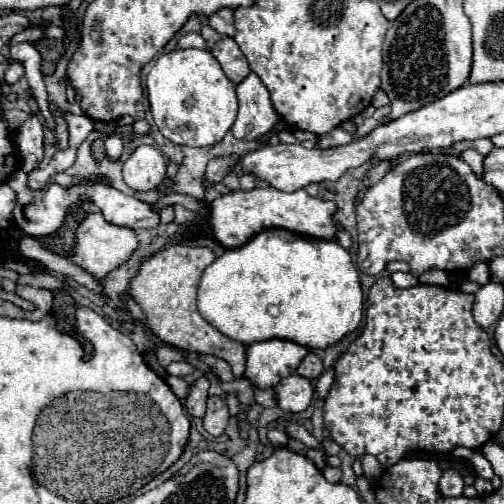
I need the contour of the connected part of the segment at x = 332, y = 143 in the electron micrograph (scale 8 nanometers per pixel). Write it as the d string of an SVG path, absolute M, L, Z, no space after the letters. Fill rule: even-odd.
M336 127L336 129L332 129L330 133L326 133L326 135L320 137L318 147L322 147L322 149L338 147L338 145L346 145L346 143L350 143L352 139L354 139L354 137L352 137L348 131L342 131L340 127Z

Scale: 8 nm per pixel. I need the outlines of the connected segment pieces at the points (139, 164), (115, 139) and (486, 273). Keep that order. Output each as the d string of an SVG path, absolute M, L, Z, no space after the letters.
M140 145L124 163L124 181L130 189L150 191L156 189L166 179L166 161L164 155L150 147Z
M114 133L108 135L108 139L106 139L106 155L108 155L108 159L110 159L112 163L116 163L116 161L120 159L122 151L124 151L122 137L120 137L120 135L114 135Z
M476 263L470 271L468 271L468 279L478 283L478 285L486 285L490 281L490 267L486 263Z

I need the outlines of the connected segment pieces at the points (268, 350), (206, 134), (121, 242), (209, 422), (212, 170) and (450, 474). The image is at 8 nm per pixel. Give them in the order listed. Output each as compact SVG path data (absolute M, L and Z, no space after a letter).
M286 339L252 343L246 349L246 379L256 387L274 387L280 379L296 373L310 349Z
M174 49L160 55L146 75L146 91L154 123L160 133L176 145L214 145L222 141L236 119L236 85L206 49Z
M92 213L92 215L86 215L86 219L82 219L82 223L76 227L74 253L68 259L74 265L78 265L84 271L88 271L92 277L100 279L106 273L110 273L112 269L116 269L120 263L124 263L134 253L136 247L138 247L138 239L136 239L132 229L108 223L102 217L102 213Z
M210 397L208 399L208 409L204 415L204 427L208 433L212 433L214 437L222 435L226 425L228 425L230 413L228 413L228 405L222 397Z
M218 157L218 159L210 161L204 171L204 179L210 183L220 183L224 179L224 175L230 173L230 169L236 161L238 161L238 157Z
M448 469L440 479L440 493L444 497L460 497L462 489L464 489L464 479L462 479L460 471Z

